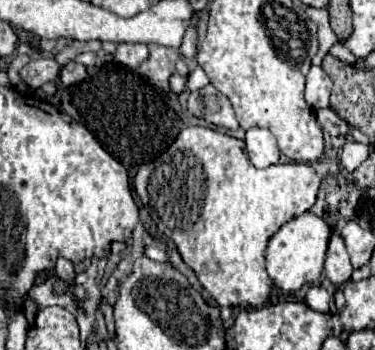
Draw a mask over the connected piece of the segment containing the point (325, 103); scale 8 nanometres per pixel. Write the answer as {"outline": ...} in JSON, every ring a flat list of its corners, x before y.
{"outline":[[311,66,307,74,305,102,311,108,329,108,329,94,331,94,331,78,323,72,321,66]]}

